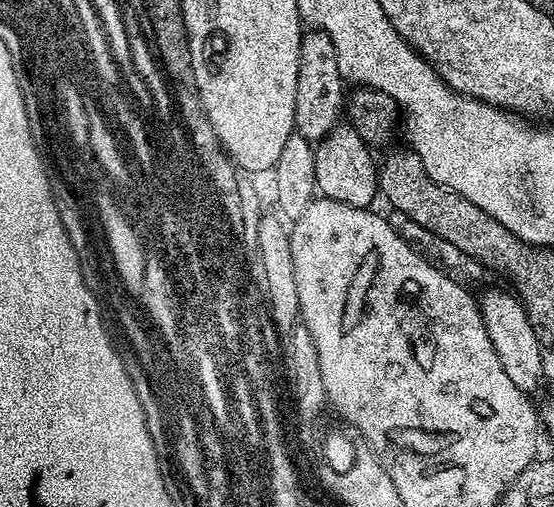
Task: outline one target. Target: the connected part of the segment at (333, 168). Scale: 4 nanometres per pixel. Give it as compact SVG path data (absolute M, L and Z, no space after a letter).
M346 121L339 122L338 126L333 127L323 139L317 140L314 149L314 164L316 165L314 186L320 192L321 198L340 201L344 205L353 207L369 208L370 202L374 198L377 200L380 195L379 164L370 155L373 155L372 148Z

